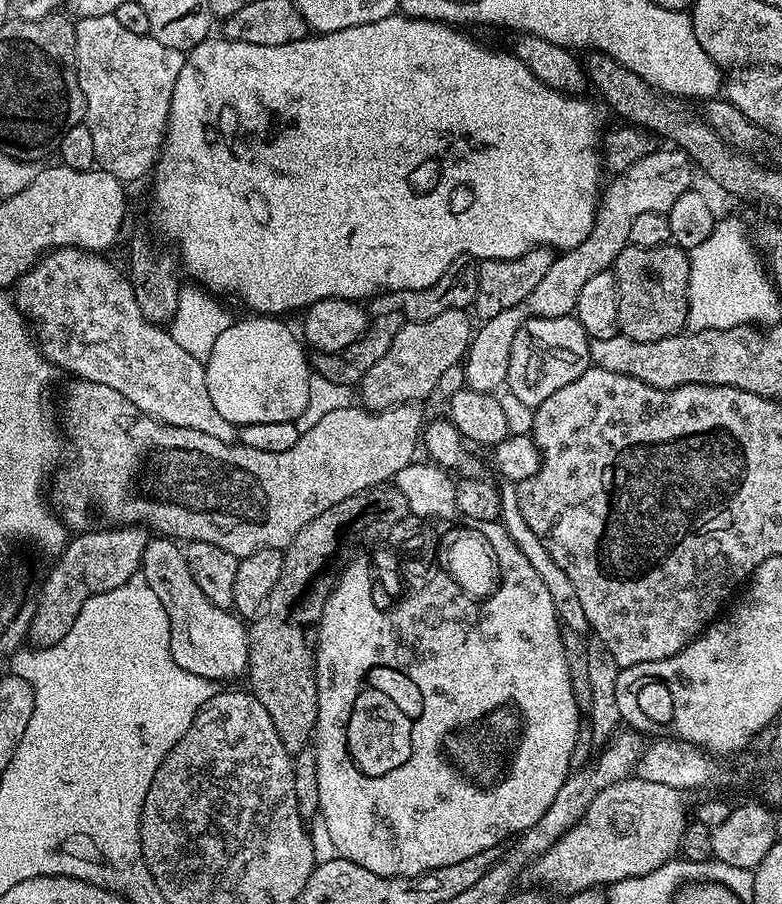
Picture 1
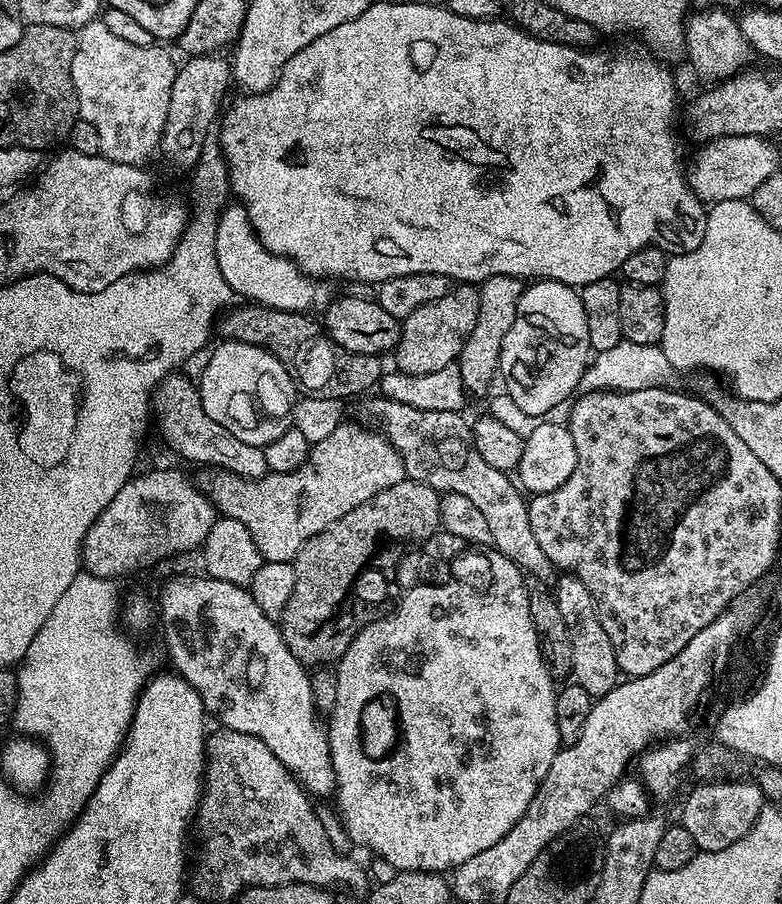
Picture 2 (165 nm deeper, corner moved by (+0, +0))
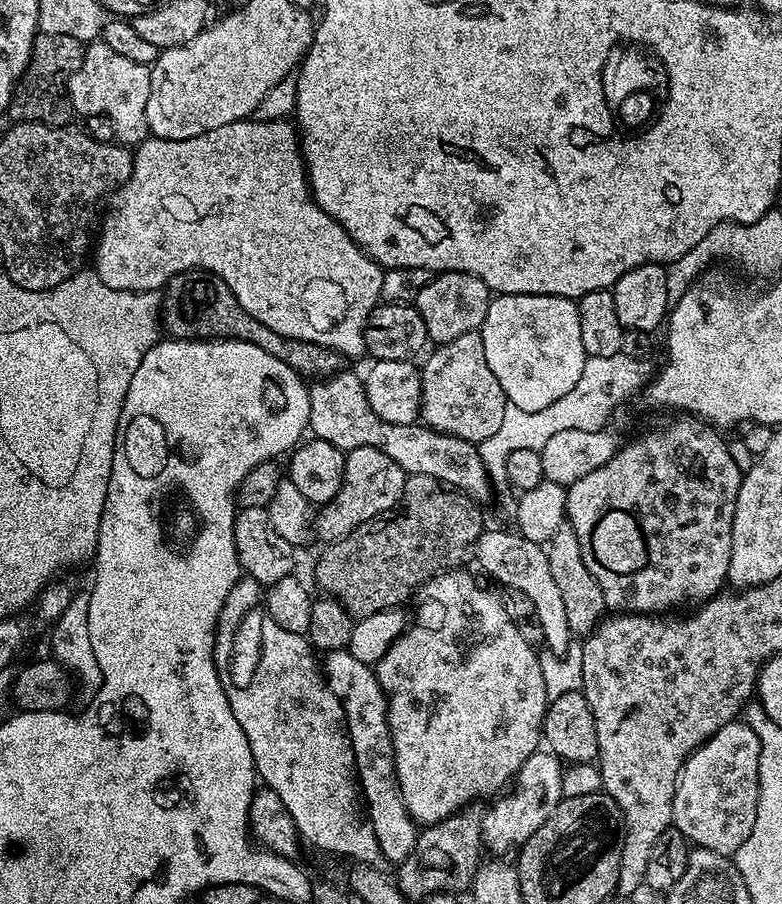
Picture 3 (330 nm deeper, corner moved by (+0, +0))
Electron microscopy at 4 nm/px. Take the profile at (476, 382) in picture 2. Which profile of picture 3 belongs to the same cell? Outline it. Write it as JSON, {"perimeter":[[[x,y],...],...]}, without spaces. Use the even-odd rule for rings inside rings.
{"perimeter":[[[479,331],[462,334],[454,342],[441,344],[427,353],[428,361],[420,368],[422,398],[419,419],[435,432],[479,446],[502,426],[506,407],[504,391],[486,362],[486,350]]]}

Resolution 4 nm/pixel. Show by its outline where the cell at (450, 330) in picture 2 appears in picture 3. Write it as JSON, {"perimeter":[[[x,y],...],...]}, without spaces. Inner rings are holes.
{"perimeter":[[[441,272],[433,275],[432,280],[422,290],[418,290],[414,306],[426,322],[426,334],[433,345],[449,344],[462,334],[475,332],[486,318],[490,289],[482,278],[465,272]]]}

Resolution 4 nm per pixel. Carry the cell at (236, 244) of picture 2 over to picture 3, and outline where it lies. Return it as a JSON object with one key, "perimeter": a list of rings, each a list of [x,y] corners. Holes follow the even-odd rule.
{"perimeter":[[[249,118],[230,122],[226,126],[218,126],[218,130],[206,130],[194,138],[185,141],[170,141],[166,138],[149,135],[138,145],[135,145],[132,158],[132,173],[127,181],[111,193],[107,201],[109,212],[103,213],[98,224],[98,235],[94,240],[94,271],[96,277],[106,286],[114,290],[130,290],[131,292],[160,292],[170,278],[180,272],[188,272],[198,268],[206,272],[213,272],[230,290],[234,290],[234,298],[250,314],[250,318],[258,318],[262,326],[270,326],[274,334],[282,338],[292,338],[310,344],[317,344],[323,348],[333,348],[341,357],[364,356],[364,327],[368,325],[370,314],[376,305],[381,303],[380,291],[385,269],[375,260],[371,260],[357,244],[352,241],[350,234],[326,210],[322,210],[312,198],[308,186],[308,173],[304,166],[302,155],[302,140],[298,135],[295,123],[287,119],[258,120]]]}

